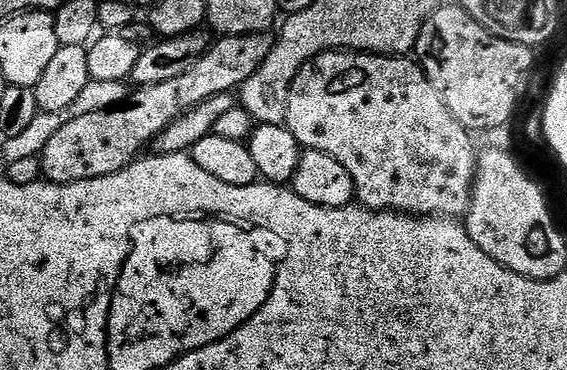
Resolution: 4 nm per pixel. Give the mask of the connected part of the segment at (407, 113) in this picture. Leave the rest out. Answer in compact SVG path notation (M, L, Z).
M348 50L325 52L311 62L307 62L307 66L303 66L303 70L299 70L299 74L293 79L293 85L289 91L289 101L285 103L285 109L287 118L284 125L291 130L291 134L295 134L302 149L322 152L335 158L335 162L339 162L339 166L343 166L343 170L347 170L347 174L351 174L351 182L355 182L357 191L356 199L364 207L378 212L404 212L410 216L444 216L446 218L461 218L468 212L473 193L473 182L477 178L479 148L473 145L472 138L474 139L474 137L471 135L470 129L463 127L455 118L455 114L451 114L451 110L447 110L447 102L443 102L443 98L439 98L439 90L435 90L435 86L431 86L427 74L416 59L403 56L375 56L372 52Z

